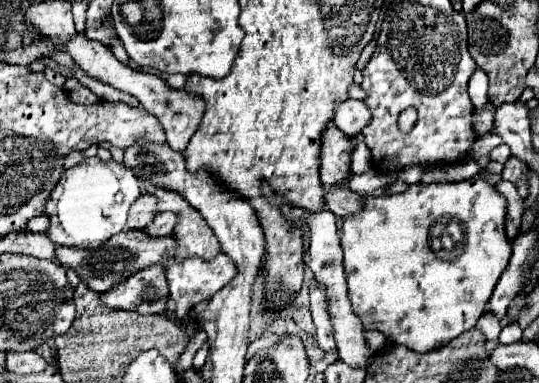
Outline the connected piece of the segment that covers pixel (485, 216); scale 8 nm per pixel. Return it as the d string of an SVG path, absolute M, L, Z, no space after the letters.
M489 157L477 161L479 175L475 179L437 185L415 183L397 195L365 197L365 209L345 219L341 249L349 299L365 331L379 331L393 343L405 345L415 353L429 353L477 325L485 303L511 259L511 241L505 235L507 199L499 195L495 185L483 179L489 161Z

